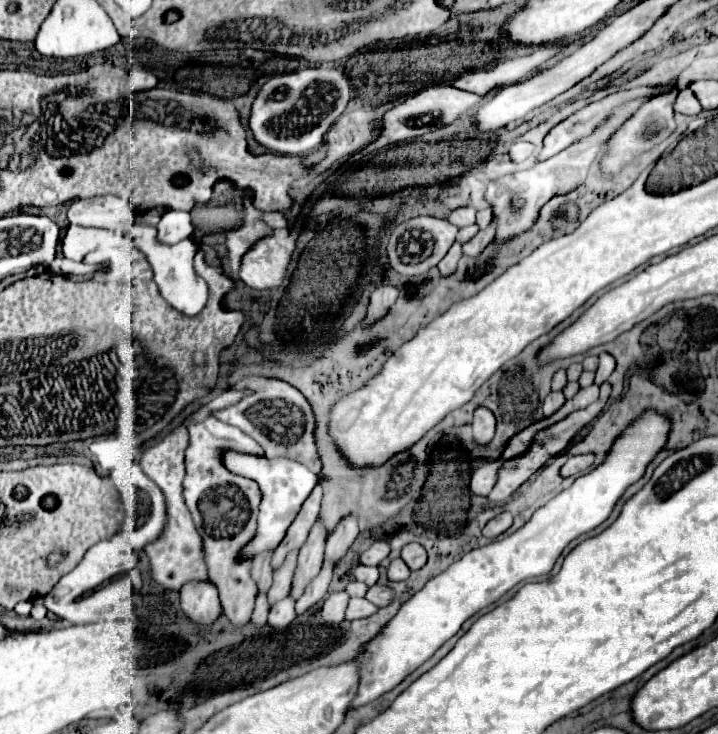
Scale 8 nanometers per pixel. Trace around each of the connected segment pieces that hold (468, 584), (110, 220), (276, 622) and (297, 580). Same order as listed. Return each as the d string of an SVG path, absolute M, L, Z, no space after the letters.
M648 408L646 412L642 412L640 416L634 418L634 424L628 424L628 430L622 436L618 436L618 440L614 440L614 444L610 448L610 454L606 456L606 460L600 466L596 466L592 472L576 478L570 488L562 490L558 496L554 496L550 502L546 502L542 508L538 508L522 528L518 528L516 532L512 532L504 540L494 540L494 542L490 542L490 544L486 544L482 548L470 550L458 562L454 562L448 570L444 570L442 574L428 580L426 586L422 590L418 590L406 604L402 604L402 608L386 624L386 628L374 640L370 640L364 646L364 650L358 654L360 692L358 692L356 700L352 702L352 708L368 704L374 698L382 696L384 692L392 690L396 684L400 684L412 670L416 670L422 662L426 662L448 638L452 638L460 630L464 620L468 620L478 610L494 604L512 586L516 586L518 582L522 582L526 578L536 578L536 576L548 574L552 570L554 562L558 560L558 556L562 554L562 550L574 538L594 530L596 526L600 526L610 516L610 512L614 510L616 502L626 492L626 488L630 484L638 482L644 476L646 466L654 460L654 456L660 450L664 450L664 446L668 442L668 434L670 434L670 418L668 418L668 414L662 414L662 412L654 410L654 408Z
M96 196L88 200L76 200L68 208L70 224L82 224L90 228L126 232L134 220L134 208L120 196Z
M288 594L286 598L278 600L272 608L270 608L270 614L268 614L268 624L274 626L274 628L286 628L294 618L296 618L296 612L294 612L294 598Z
M318 518L298 554L298 566L296 566L296 574L294 574L294 582L292 582L294 598L300 598L304 588L308 586L308 582L320 572L326 536L328 536L328 532L326 532L326 528L322 528L322 520Z

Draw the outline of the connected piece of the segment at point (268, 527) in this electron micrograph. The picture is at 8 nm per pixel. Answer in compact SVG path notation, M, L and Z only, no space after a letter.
M224 452L222 460L226 462L230 472L234 472L238 476L244 476L244 478L256 480L260 490L262 490L262 504L260 504L260 514L258 514L258 534L254 536L254 540L250 544L246 544L244 554L246 556L256 556L256 554L260 554L268 548L276 548L278 542L286 534L286 528L296 518L300 506L304 504L304 500L308 498L312 488L318 484L318 476L312 474L304 464L300 464L296 460L288 460L288 458L268 460L264 456Z

